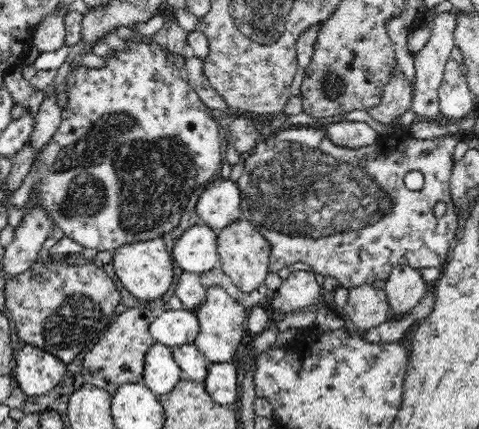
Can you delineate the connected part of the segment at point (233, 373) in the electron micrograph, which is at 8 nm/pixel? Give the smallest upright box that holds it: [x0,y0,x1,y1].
[204,361,241,406]

